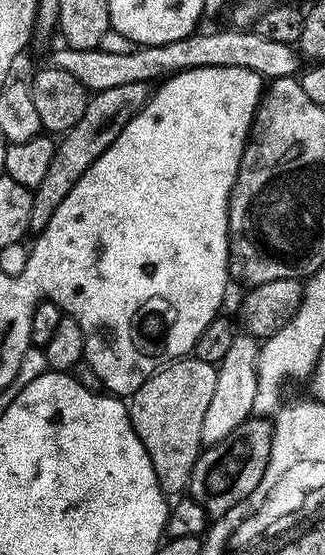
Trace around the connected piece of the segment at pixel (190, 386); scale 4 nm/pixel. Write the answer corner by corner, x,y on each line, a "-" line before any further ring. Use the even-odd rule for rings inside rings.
183,356
156,370
140,390
130,395
133,428
151,453
151,458
163,458
163,474
167,474
167,466
175,462
175,446
179,446
179,438
183,438
183,454
187,454
183,462
199,459
201,420
205,420
209,400
213,400
213,388
217,388
216,367
194,356
-
171,434
175,434
175,446
171,446

